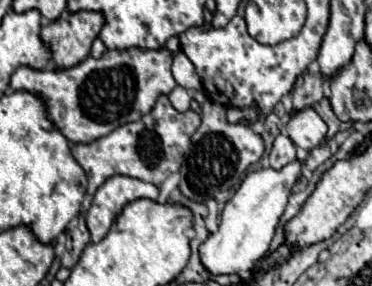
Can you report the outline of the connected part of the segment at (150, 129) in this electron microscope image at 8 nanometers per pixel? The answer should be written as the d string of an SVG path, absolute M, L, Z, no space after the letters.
M160 95L152 113L144 115L140 121L126 123L92 143L70 145L74 159L88 175L88 193L94 193L112 175L128 175L160 185L168 175L180 169L184 153L190 147L190 137L198 129L200 121L200 113L192 109L180 113L172 107L166 95Z

